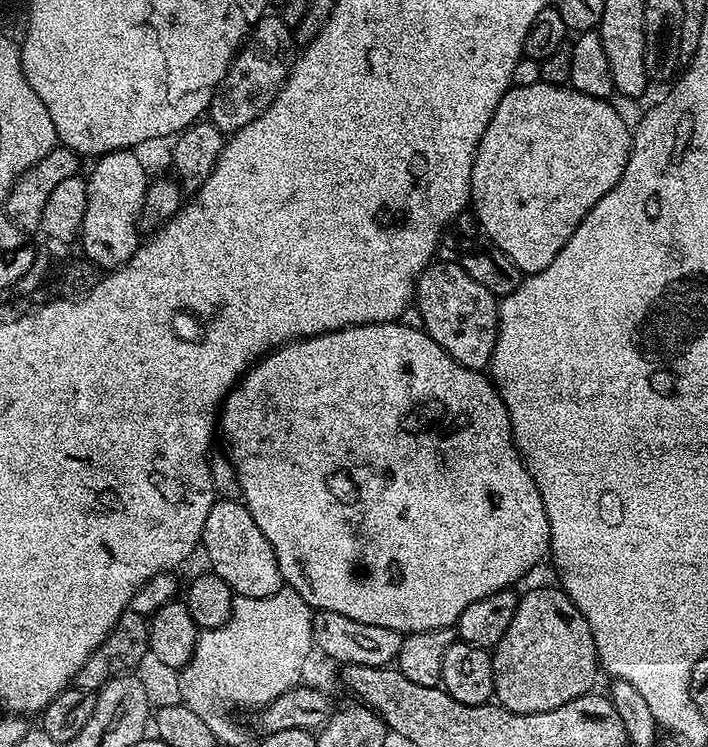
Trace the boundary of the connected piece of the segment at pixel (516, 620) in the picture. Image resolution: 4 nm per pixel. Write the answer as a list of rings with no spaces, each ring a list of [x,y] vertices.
[[[559,587],[536,588],[519,597],[517,609],[505,634],[492,652],[494,666],[494,700],[500,707],[518,714],[538,714],[558,710],[574,698],[589,695],[598,673],[596,647],[586,618],[574,602]]]

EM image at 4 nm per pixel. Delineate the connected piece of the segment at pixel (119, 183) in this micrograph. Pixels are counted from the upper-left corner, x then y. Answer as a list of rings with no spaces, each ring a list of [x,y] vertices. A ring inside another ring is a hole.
[[[132,150],[108,152],[93,163],[96,165],[92,168],[92,176],[87,177],[88,201],[78,244],[84,247],[83,259],[89,260],[100,270],[122,267],[142,243],[140,215],[150,175],[136,155]]]

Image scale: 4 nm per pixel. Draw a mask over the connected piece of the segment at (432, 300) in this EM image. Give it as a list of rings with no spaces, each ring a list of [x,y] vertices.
[[[433,262],[424,268],[416,280],[414,305],[421,311],[423,331],[434,338],[434,342],[454,358],[454,362],[477,370],[491,365],[500,321],[498,297],[490,294],[486,286],[474,282],[460,263]]]

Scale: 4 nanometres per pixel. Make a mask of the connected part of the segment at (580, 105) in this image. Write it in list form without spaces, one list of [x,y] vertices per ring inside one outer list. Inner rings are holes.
[[[543,82],[534,86],[513,86],[504,95],[502,102],[498,102],[498,110],[494,114],[494,118],[490,118],[490,126],[486,126],[486,134],[482,134],[482,142],[478,142],[472,171],[470,208],[471,211],[476,211],[477,222],[480,223],[481,230],[488,235],[485,237],[494,246],[498,246],[498,250],[505,252],[506,258],[510,258],[514,262],[514,266],[518,266],[521,274],[546,270],[546,266],[550,266],[550,262],[554,262],[554,258],[558,258],[558,250],[562,250],[562,246],[566,246],[566,242],[570,242],[570,234],[574,234],[574,230],[578,230],[582,218],[586,218],[588,211],[603,196],[610,194],[610,190],[614,190],[618,178],[622,178],[622,170],[626,170],[626,162],[630,158],[633,129],[630,124],[628,128],[623,114],[614,105],[608,103],[612,102],[607,99],[599,100],[590,94],[582,94],[577,88],[571,86]]]

